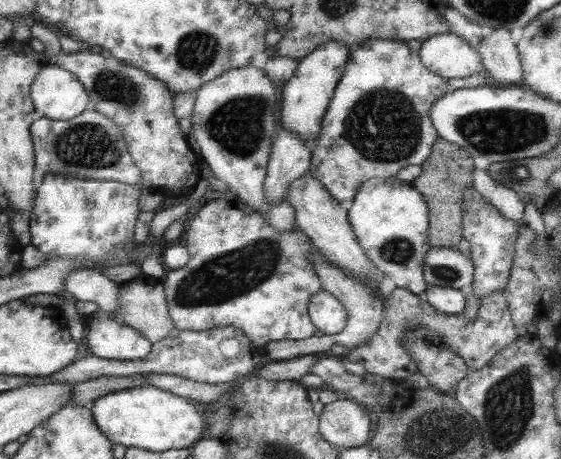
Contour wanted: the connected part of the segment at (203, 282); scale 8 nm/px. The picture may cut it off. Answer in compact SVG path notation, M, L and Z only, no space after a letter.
M223 195L223 199L209 201L195 213L185 229L185 249L189 251L189 261L177 269L167 271L163 277L163 289L169 309L169 319L175 331L205 331L213 327L235 327L253 343L253 347L265 347L269 341L299 341L313 337L317 327L311 323L307 305L309 299L319 293L321 281L313 273L311 263L311 241L303 237L299 227L287 233L277 233L271 229L263 215L251 211L247 205L239 203L237 197Z

